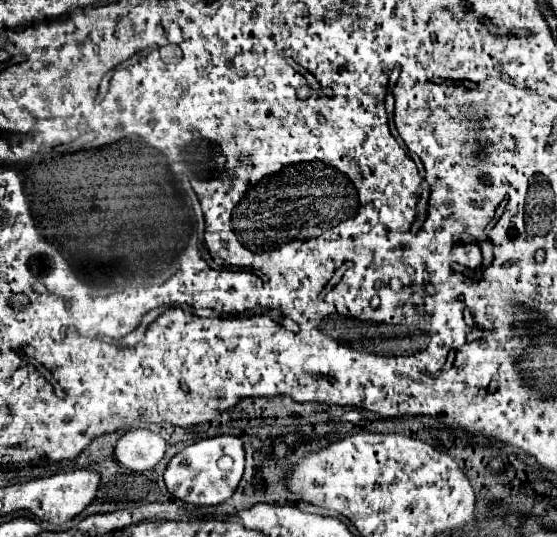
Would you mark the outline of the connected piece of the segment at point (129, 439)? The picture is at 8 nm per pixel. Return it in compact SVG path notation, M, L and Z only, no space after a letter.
M145 428L125 432L115 444L115 460L129 470L143 472L157 466L167 450L165 440Z

